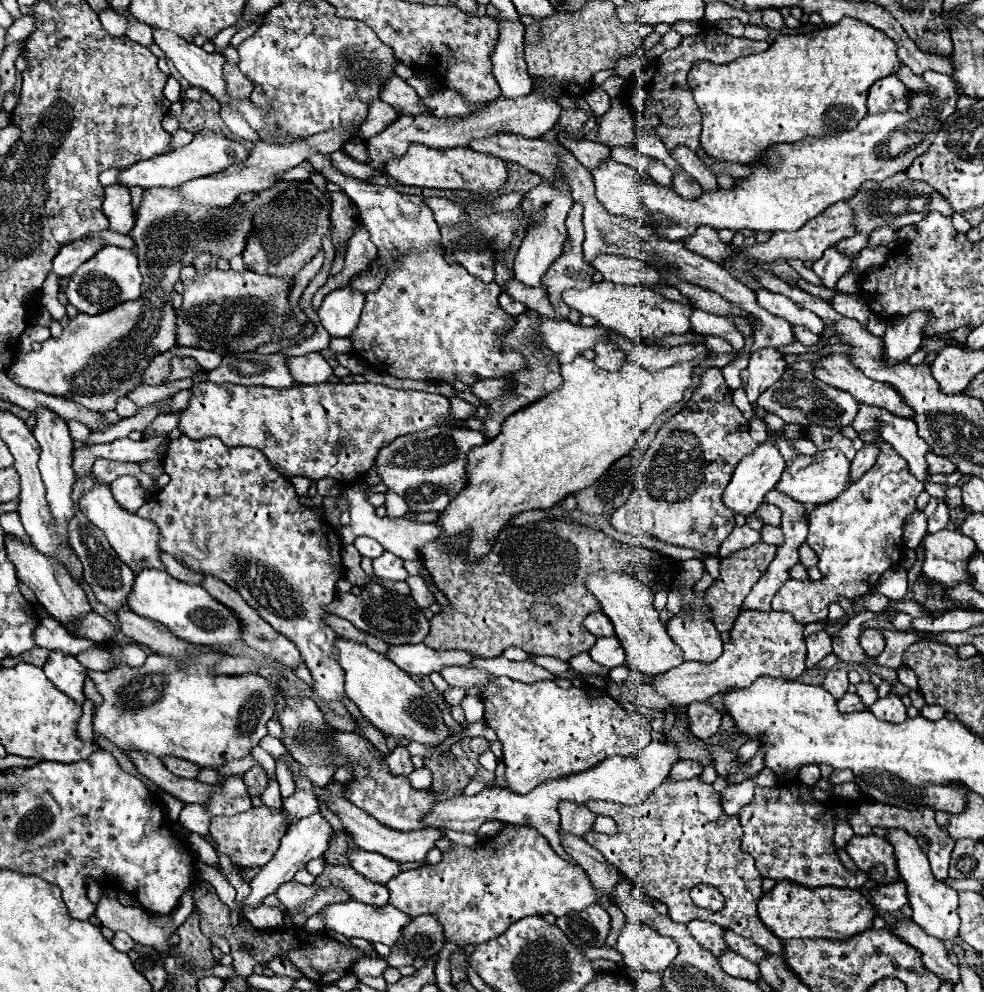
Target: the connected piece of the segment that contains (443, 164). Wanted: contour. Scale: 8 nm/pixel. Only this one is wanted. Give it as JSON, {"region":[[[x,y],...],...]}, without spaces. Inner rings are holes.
{"region":[[[410,144],[406,156],[400,160],[390,160],[386,164],[386,174],[404,186],[438,188],[438,190],[470,190],[474,194],[492,194],[500,190],[506,182],[506,164],[496,156],[474,152],[472,148],[422,148],[422,144]]]}

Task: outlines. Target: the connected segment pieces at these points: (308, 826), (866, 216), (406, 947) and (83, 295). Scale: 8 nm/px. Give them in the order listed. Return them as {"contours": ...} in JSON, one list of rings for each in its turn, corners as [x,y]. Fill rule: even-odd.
{"contours":[[[[316,812],[316,814],[312,814],[312,816],[306,816],[306,818],[298,820],[296,824],[290,824],[290,828],[286,830],[286,834],[284,834],[282,840],[280,840],[280,848],[276,850],[274,858],[272,858],[266,866],[262,866],[262,870],[260,870],[260,872],[254,876],[254,880],[250,882],[252,892],[250,892],[248,900],[246,900],[246,906],[252,906],[252,908],[260,906],[260,902],[262,902],[268,894],[274,894],[276,888],[280,888],[280,884],[290,882],[298,870],[306,868],[306,862],[324,856],[332,832],[334,832],[332,826],[328,824],[328,820],[326,820],[320,812]]],[[[902,172],[890,180],[864,184],[864,188],[860,188],[860,192],[856,196],[852,196],[852,200],[848,200],[848,204],[854,208],[856,232],[860,232],[860,234],[870,234],[872,230],[876,230],[878,226],[884,226],[884,224],[890,224],[894,228],[912,226],[912,224],[918,224],[926,214],[930,214],[934,210],[944,216],[954,214],[952,206],[932,186],[928,186],[924,182],[912,182]]],[[[418,916],[406,926],[404,936],[392,946],[392,952],[386,960],[392,968],[410,966],[416,958],[428,958],[438,954],[442,942],[444,928],[436,920],[436,916]]],[[[104,246],[96,256],[92,256],[84,266],[80,266],[68,282],[66,296],[72,306],[84,314],[100,314],[122,302],[140,298],[142,276],[138,272],[138,258],[132,250],[118,246]]]]}

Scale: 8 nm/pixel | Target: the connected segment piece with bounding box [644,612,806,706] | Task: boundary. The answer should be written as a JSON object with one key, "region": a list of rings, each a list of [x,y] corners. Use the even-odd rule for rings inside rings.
{"region":[[[742,612],[730,632],[730,642],[724,644],[722,656],[712,664],[682,662],[680,668],[658,676],[652,682],[644,682],[656,688],[662,696],[668,696],[674,704],[688,706],[696,700],[708,700],[714,694],[748,688],[760,676],[796,680],[804,670],[806,642],[804,626],[794,620],[794,616],[782,612]]]}

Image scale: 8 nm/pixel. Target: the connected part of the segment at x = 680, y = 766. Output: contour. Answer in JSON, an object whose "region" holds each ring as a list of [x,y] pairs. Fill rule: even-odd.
{"region":[[[680,760],[674,764],[674,768],[670,770],[668,778],[670,780],[690,780],[692,776],[700,776],[702,772],[702,766],[698,762],[692,762],[692,760]]]}

